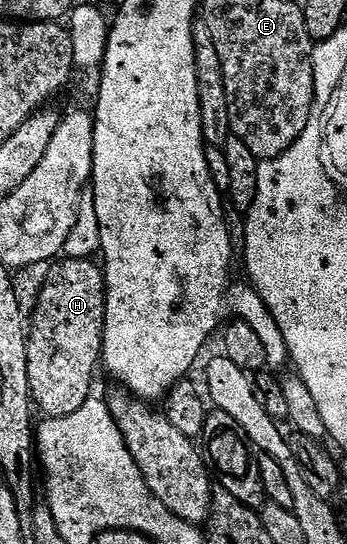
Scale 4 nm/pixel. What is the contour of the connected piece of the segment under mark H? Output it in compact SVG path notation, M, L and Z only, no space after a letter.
M66 257L57 263L51 264L49 269L51 281L38 293L38 302L34 305L34 317L32 313L28 321L28 336L26 338L26 346L28 347L28 387L30 388L30 399L35 410L37 410L43 418L73 415L74 412L80 411L80 407L84 407L86 400L95 392L94 372L100 369L100 362L102 360L102 323L106 319L106 279L103 266L99 264L97 260L88 257L84 259Z

